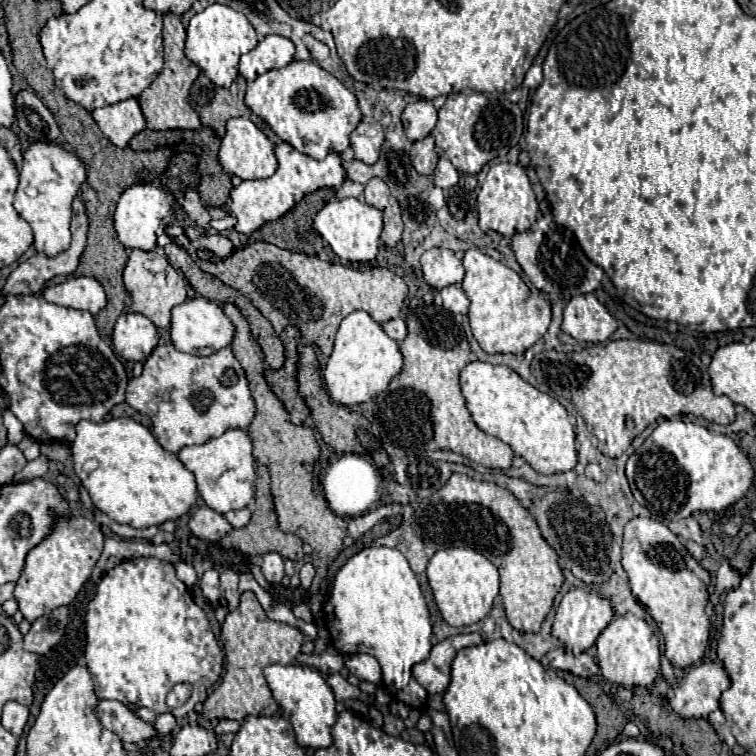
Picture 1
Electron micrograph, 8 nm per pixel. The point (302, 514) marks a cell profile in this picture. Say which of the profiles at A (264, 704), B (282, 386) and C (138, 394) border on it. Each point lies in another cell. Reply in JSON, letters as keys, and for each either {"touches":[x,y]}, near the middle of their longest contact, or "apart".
{"A":"apart","B":{"touches":[280,400]},"C":{"touches":[248,384]}}

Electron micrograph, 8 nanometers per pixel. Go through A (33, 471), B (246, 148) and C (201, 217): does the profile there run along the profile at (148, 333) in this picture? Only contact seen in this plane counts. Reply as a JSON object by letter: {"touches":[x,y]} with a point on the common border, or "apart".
{"A":"apart","B":"apart","C":"apart"}

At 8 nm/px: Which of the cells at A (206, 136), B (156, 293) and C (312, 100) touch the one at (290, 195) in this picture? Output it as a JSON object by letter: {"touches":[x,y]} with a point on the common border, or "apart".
{"A":{"touches":[230,197]},"B":"apart","C":{"touches":[307,154]}}

